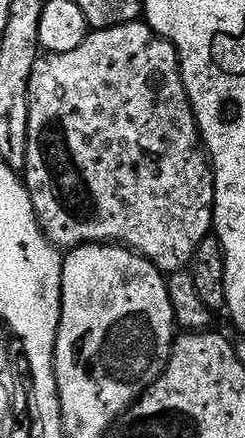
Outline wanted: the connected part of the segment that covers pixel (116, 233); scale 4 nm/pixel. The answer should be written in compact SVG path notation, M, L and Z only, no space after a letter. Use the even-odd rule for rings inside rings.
M146 21L127 22L124 26L96 29L73 52L44 53L33 64L31 86L27 89L27 148L24 153L23 179L33 200L41 229L49 241L60 248L74 248L93 242L124 244L151 260L165 274L186 269L197 248L210 237L215 218L215 175L212 163L199 137L199 126L187 99L183 73L179 71L179 54L170 42L158 37Z

